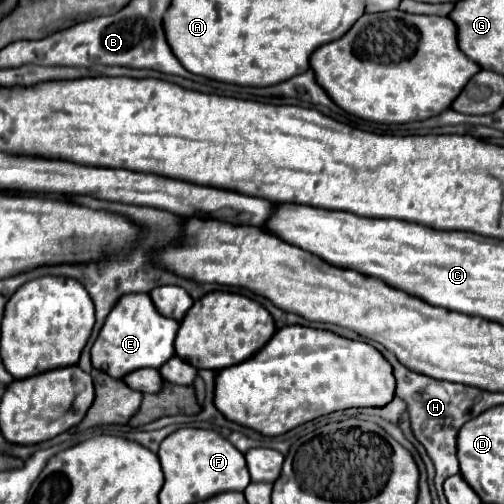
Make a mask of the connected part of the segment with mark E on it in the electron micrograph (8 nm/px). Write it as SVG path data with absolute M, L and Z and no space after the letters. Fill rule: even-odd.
M128 293L118 299L114 309L108 313L106 323L92 345L92 365L114 379L124 379L124 375L144 369L160 367L174 355L174 339L178 331L178 321L160 315L146 293Z

